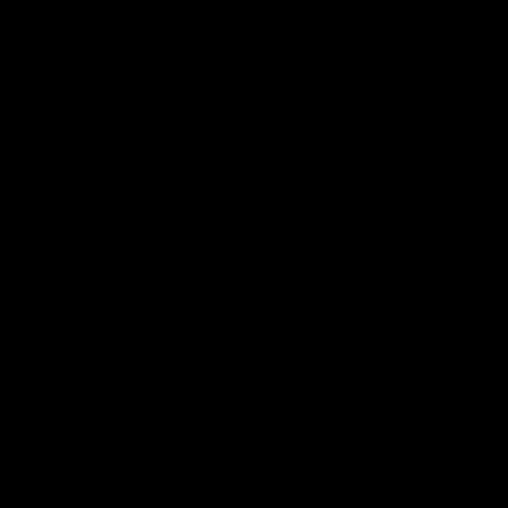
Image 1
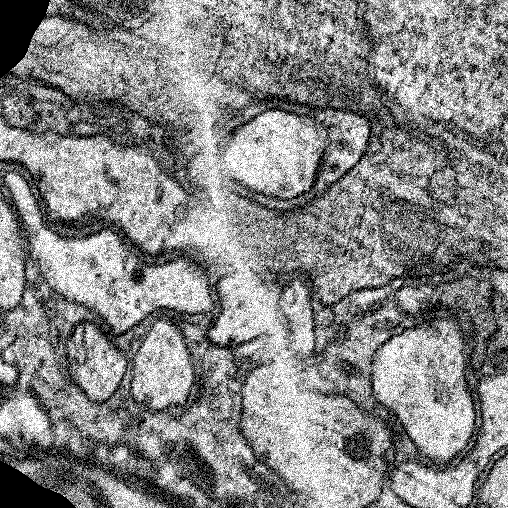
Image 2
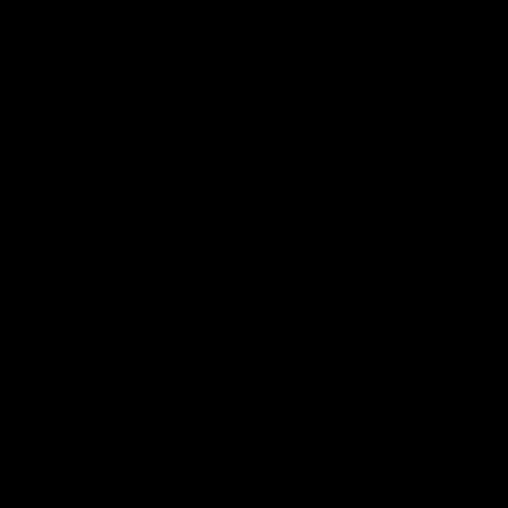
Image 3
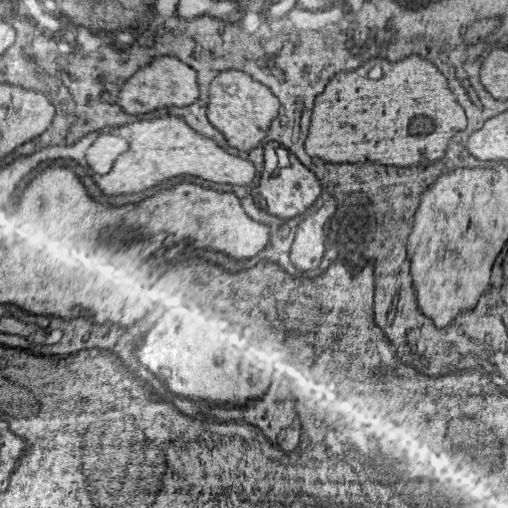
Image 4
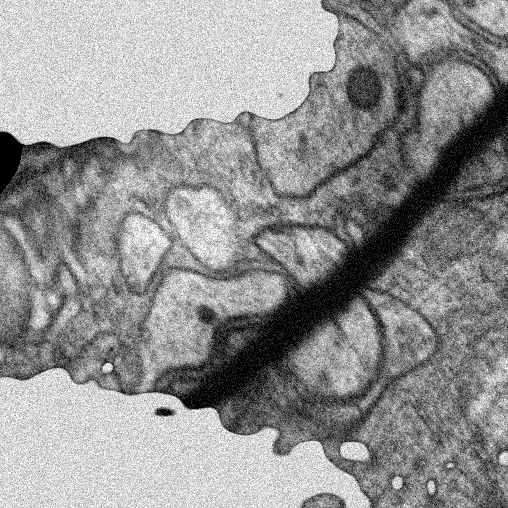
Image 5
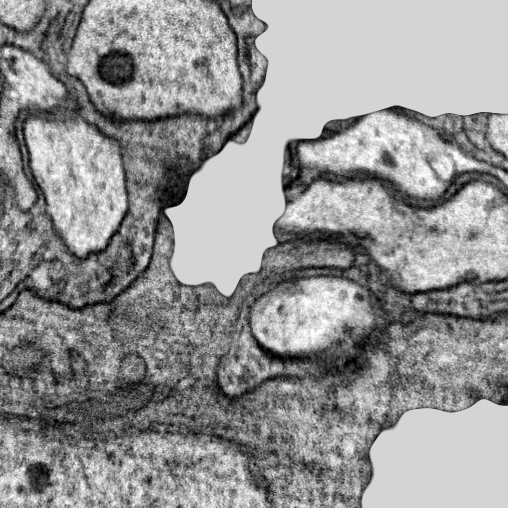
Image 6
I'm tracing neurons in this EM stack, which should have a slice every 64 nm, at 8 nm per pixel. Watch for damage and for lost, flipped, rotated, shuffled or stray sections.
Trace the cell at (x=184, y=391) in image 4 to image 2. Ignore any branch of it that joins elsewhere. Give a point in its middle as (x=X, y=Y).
(x=280, y=154)

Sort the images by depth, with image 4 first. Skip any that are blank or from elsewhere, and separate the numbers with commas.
4, 6, 5, 2

